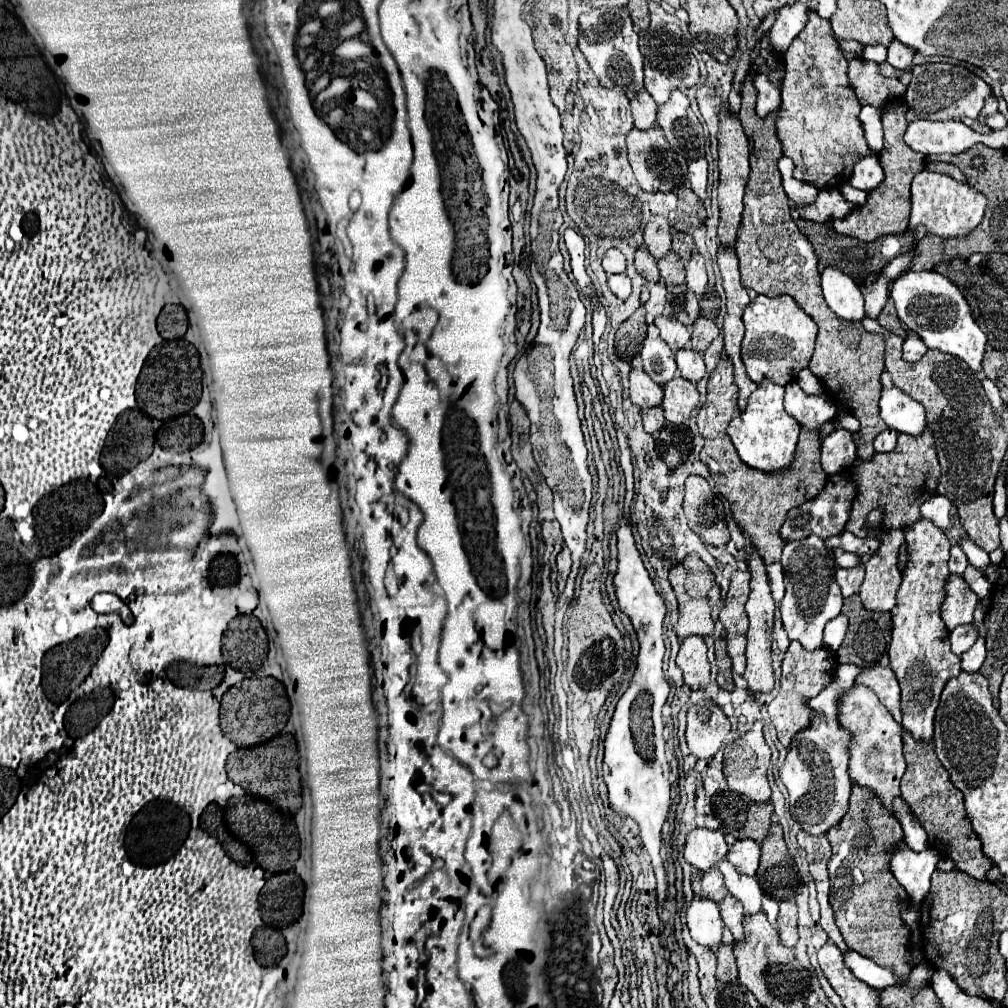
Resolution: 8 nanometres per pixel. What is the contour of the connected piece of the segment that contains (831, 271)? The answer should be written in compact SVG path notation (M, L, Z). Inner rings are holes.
M826 267L822 273L822 291L828 307L846 321L864 319L864 299L858 285L836 267Z

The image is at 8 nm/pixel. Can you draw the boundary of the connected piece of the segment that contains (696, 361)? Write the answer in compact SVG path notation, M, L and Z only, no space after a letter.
M684 347L682 351L676 351L676 365L678 365L680 375L692 383L700 381L706 373L702 353L694 351L692 347Z

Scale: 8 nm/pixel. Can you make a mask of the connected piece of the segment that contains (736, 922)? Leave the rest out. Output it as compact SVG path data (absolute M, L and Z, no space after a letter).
M726 895L718 905L720 905L720 915L722 915L724 925L732 931L736 941L742 941L744 939L744 931L742 931L744 909L740 907L740 901L736 901L734 895Z

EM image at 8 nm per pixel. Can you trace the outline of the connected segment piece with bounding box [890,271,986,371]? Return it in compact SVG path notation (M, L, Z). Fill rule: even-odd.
M908 271L894 281L890 297L894 299L900 321L904 321L908 329L918 333L926 347L940 349L944 353L964 359L972 367L972 371L980 369L986 335L976 325L966 299L950 279L942 277L936 271Z

